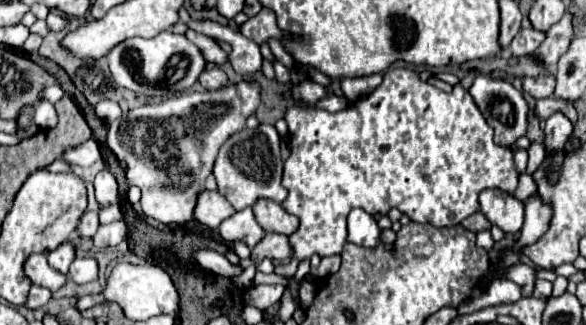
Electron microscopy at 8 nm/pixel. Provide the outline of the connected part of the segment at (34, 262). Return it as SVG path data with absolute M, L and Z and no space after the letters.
M32 254L24 262L24 272L32 280L32 284L46 286L52 292L60 290L66 284L66 280L68 280L68 274L58 274L58 270L54 270L48 264L48 258L44 254Z

